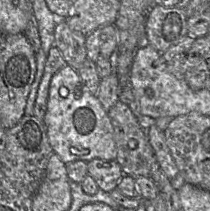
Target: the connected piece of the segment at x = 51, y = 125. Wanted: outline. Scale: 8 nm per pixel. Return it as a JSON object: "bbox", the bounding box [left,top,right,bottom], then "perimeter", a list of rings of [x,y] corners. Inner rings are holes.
{"bbox":[43,65,117,164],"perimeter":[[[69,65],[61,68],[51,79],[43,122],[54,153],[65,164],[76,160],[88,162],[94,158],[116,160],[117,148],[108,111],[103,108],[96,95],[83,85],[78,72]],[[62,86],[69,91],[66,97],[60,95]]]}

